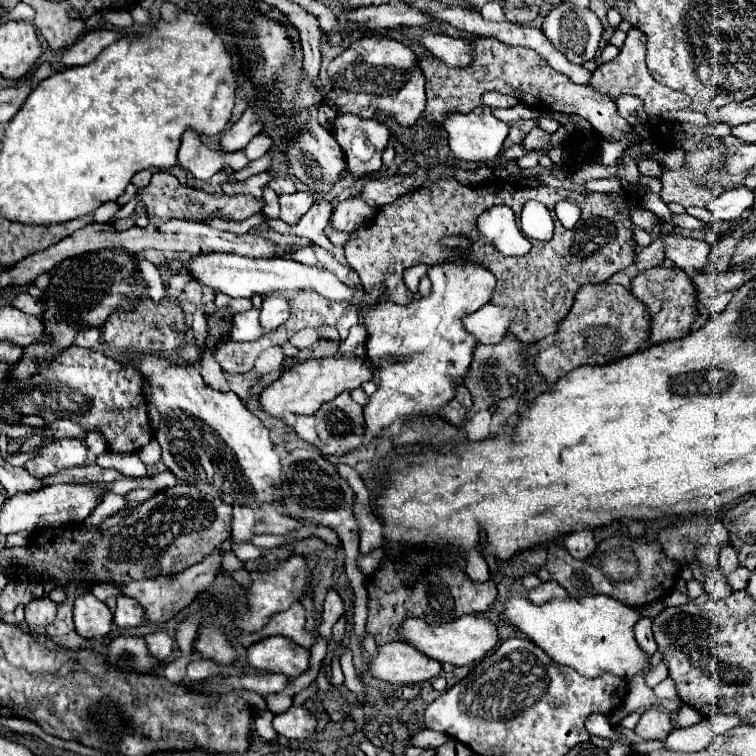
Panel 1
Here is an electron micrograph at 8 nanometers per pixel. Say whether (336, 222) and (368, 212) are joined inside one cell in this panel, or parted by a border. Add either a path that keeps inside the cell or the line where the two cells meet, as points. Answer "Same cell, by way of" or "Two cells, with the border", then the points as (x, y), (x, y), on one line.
Same cell, by way of (348, 206)

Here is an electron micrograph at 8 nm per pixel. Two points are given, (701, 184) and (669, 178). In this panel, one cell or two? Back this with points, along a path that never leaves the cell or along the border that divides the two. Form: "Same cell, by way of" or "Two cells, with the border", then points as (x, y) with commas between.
Same cell, by way of (684, 174)

